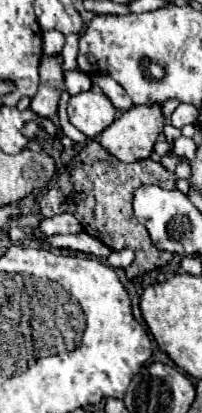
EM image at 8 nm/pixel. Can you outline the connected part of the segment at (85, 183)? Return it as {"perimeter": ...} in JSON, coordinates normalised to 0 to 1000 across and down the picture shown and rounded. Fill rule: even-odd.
{"perimeter":[[[436,339],[376,378],[347,383],[337,407],[307,426],[287,426],[287,441],[257,450],[248,465],[228,465],[198,484],[198,513],[218,528],[257,528],[307,513],[347,513],[376,523],[376,533],[406,542],[406,552],[436,567],[485,571],[535,600],[554,605],[604,605],[644,600],[673,615],[673,630],[624,649],[624,668],[693,673],[703,663],[802,649],[851,630],[842,610],[792,610],[772,591],[752,591],[723,552],[673,538],[663,513],[653,513],[653,475],[663,460],[693,446],[772,446],[802,450],[812,460],[861,460],[871,455],[871,426],[832,416],[792,392],[762,392],[743,383],[693,387],[693,397],[614,397],[574,378],[545,378],[485,339]],[[347,436],[366,460],[416,460],[426,484],[406,494],[327,494],[317,479],[347,470]]]}

